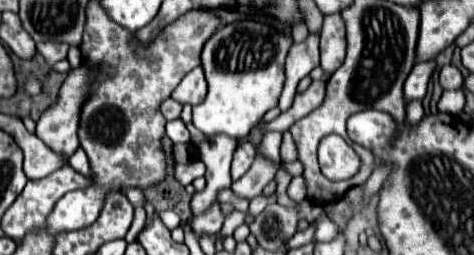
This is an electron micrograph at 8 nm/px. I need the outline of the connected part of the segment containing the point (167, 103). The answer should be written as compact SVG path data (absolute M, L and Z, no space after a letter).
M166 98L166 100L162 102L160 110L162 110L162 114L164 114L164 118L166 118L166 120L176 120L176 118L180 118L182 106L180 106L176 100L172 100L172 98Z

